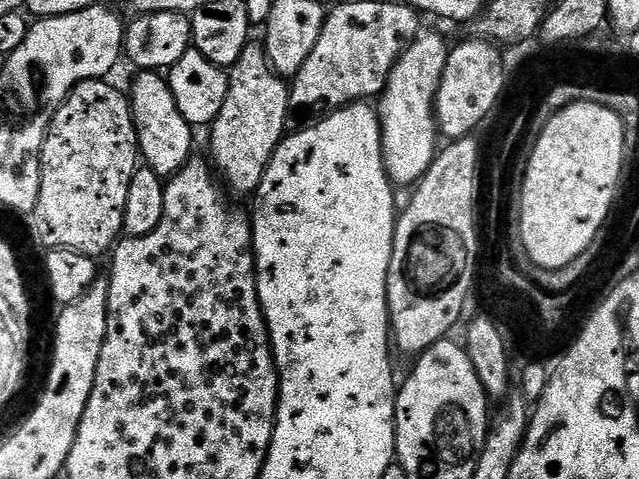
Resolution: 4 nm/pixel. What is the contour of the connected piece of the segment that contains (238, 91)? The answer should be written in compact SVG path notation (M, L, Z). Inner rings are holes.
M248 45L229 68L229 93L209 128L210 162L232 196L254 196L258 192L265 169L269 169L273 153L285 138L287 111L289 115L291 110L288 80L275 73L262 46Z

